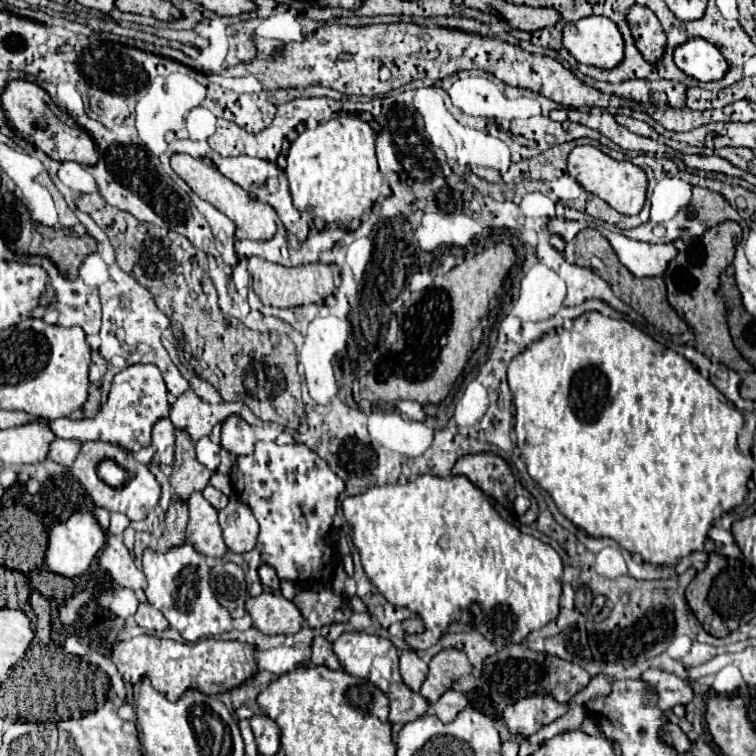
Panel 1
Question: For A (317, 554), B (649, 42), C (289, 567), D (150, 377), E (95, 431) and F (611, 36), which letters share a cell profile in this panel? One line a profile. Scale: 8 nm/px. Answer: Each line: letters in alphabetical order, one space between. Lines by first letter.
A C
B
D E
F

